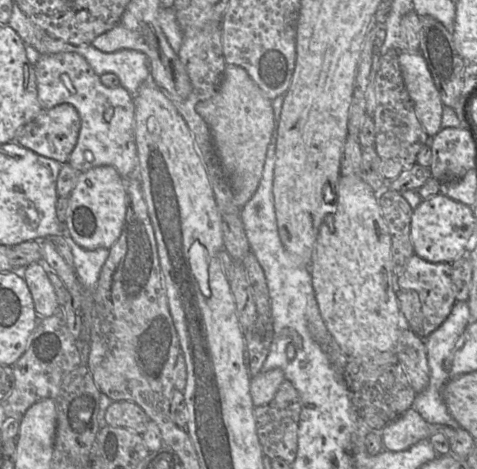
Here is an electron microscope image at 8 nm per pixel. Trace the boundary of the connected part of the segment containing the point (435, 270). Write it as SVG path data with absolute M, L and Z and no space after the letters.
M413 255L404 273L397 279L396 286L399 290L413 290L419 295L423 313L422 339L426 339L443 324L457 302L453 292L451 272L449 263L431 263Z

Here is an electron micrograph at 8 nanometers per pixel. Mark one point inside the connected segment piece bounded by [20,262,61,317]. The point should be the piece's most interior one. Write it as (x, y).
(46, 304)

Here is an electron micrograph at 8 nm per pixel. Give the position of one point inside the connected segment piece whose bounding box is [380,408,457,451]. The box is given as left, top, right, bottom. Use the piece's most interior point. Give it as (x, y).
(410, 428)

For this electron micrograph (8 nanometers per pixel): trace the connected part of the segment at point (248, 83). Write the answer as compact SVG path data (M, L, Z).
M227 65L216 94L197 105L209 126L216 156L230 182L235 203L243 207L261 180L267 148L275 129L272 100L266 97L245 69Z

